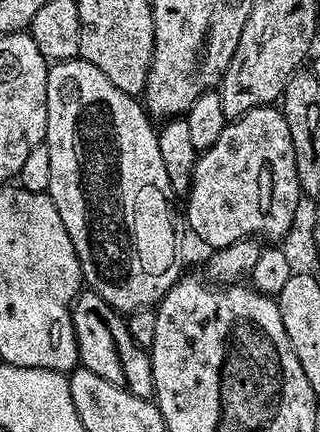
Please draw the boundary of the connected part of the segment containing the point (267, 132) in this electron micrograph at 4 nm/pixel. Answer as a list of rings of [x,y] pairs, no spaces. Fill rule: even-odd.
[[[276,105],[250,109],[237,119],[225,122],[222,137],[218,137],[210,149],[199,152],[192,174],[192,186],[188,188],[186,196],[188,227],[208,249],[229,247],[253,237],[268,239],[264,241],[280,241],[296,219],[300,199],[302,192],[296,168],[296,150],[290,141],[290,129],[286,125],[283,110]]]

